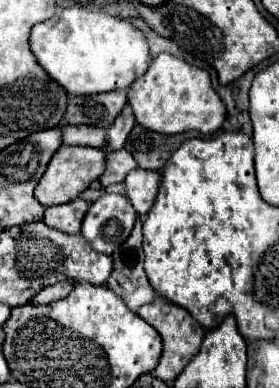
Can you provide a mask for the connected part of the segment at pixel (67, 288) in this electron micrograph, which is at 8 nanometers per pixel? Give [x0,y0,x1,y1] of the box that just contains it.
[32,281,72,305]

